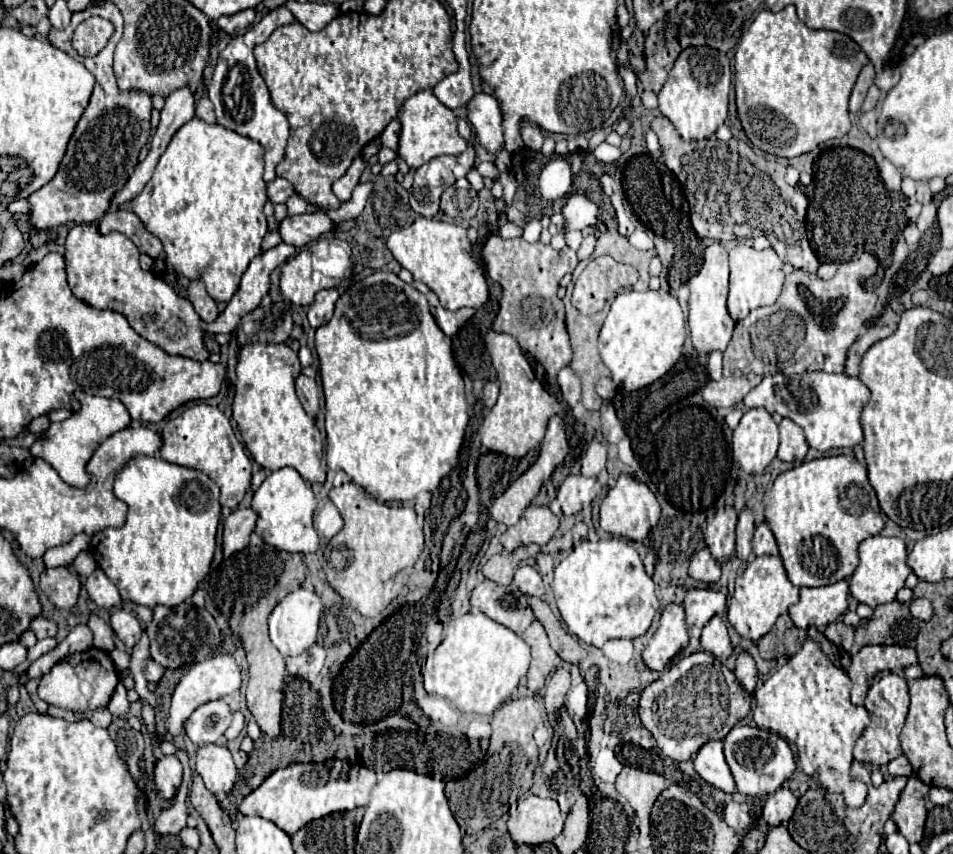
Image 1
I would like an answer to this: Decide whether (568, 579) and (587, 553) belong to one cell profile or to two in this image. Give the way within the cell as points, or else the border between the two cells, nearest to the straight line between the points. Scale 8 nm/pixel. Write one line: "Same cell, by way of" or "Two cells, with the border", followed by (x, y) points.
Same cell, by way of (574, 566)

